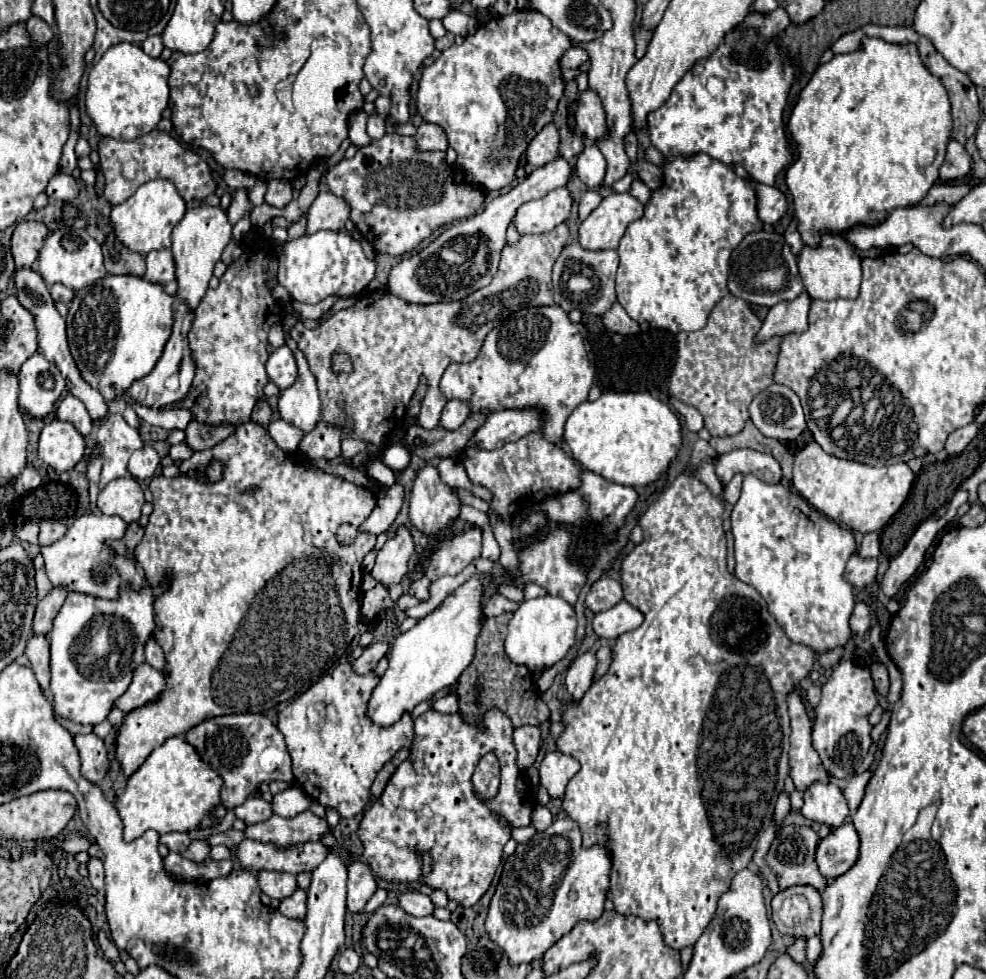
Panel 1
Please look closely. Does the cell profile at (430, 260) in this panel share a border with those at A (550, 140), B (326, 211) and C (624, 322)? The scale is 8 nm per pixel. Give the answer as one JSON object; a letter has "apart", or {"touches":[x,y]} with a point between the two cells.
{"A":{"touches":[546,162]},"B":"apart","C":"apart"}

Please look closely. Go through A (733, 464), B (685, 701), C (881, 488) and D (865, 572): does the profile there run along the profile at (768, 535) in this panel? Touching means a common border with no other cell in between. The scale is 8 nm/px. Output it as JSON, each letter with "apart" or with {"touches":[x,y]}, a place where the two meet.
{"A":{"touches":[762,479]},"B":{"touches":[772,614]},"C":{"touches":[818,510]},"D":{"touches":[844,572]}}

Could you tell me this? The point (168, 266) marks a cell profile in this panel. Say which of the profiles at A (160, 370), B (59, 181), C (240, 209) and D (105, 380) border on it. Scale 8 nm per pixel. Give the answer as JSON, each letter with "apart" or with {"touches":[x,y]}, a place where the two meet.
{"A":"apart","B":"apart","C":"apart","D":{"touches":[153,281]}}

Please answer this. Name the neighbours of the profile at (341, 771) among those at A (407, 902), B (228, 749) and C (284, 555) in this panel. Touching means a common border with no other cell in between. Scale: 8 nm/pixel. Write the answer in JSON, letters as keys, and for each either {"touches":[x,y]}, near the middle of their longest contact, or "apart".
{"A":"apart","B":{"touches":[287,750]},"C":{"touches":[311,685]}}

